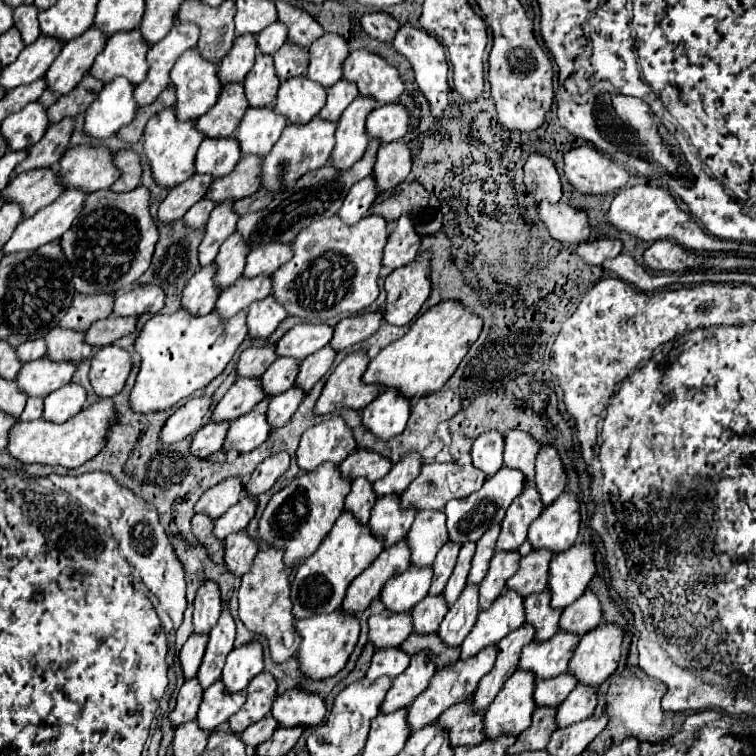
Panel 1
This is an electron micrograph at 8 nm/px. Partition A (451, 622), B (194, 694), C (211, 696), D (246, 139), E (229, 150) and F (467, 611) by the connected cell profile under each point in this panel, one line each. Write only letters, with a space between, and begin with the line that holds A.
A F
B
C
D
E

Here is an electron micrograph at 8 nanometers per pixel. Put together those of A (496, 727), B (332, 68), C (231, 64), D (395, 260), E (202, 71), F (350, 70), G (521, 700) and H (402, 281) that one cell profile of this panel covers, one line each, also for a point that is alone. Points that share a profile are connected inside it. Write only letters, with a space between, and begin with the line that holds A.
A G
B
C
D
E
F
H

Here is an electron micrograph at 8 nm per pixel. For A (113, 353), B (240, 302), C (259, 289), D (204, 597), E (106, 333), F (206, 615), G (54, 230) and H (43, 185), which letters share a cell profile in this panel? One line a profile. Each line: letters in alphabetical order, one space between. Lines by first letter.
A
B C
D F
E
G
H

